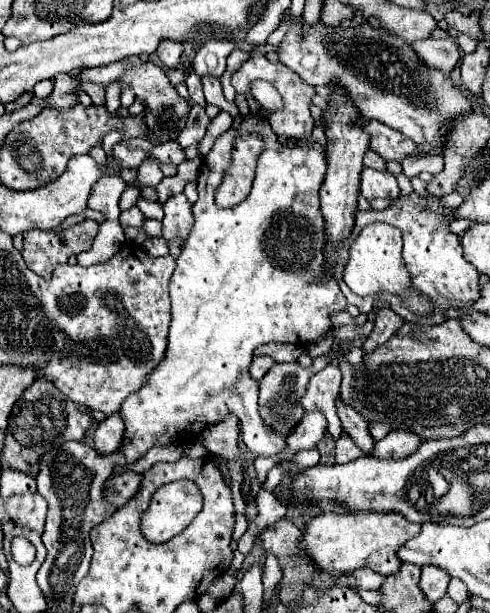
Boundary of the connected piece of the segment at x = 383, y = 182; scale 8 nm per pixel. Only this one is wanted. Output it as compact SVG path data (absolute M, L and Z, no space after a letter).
M363 168L361 172L361 194L367 200L375 198L397 198L399 186L391 172L379 172L373 168Z

